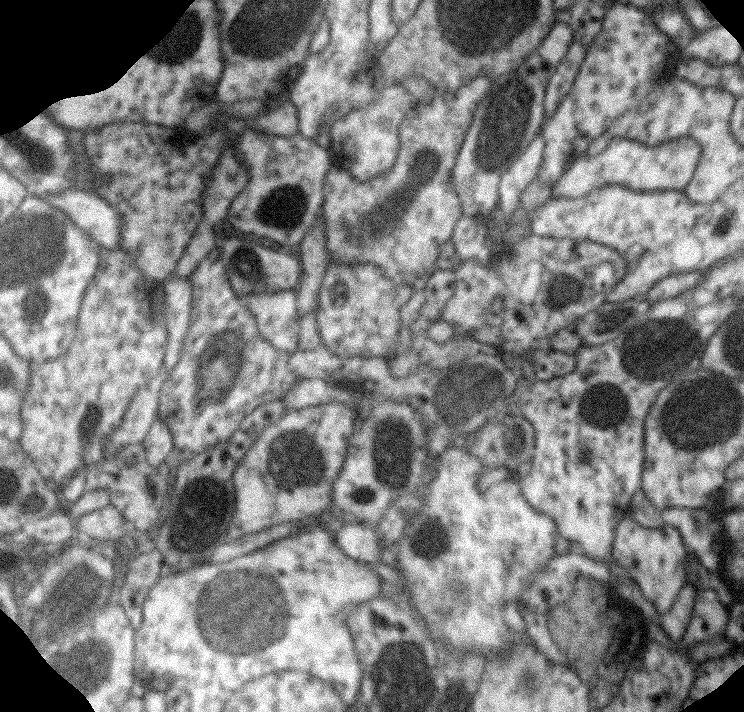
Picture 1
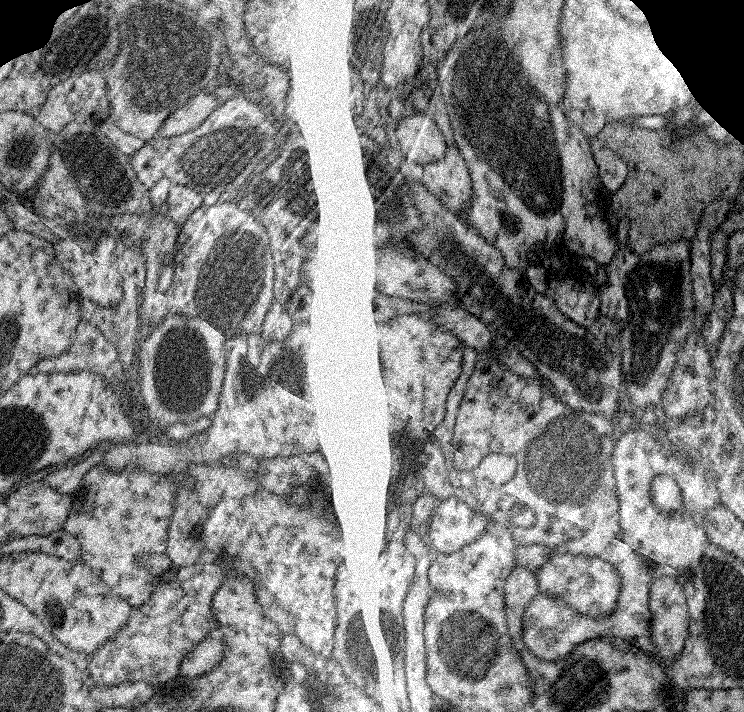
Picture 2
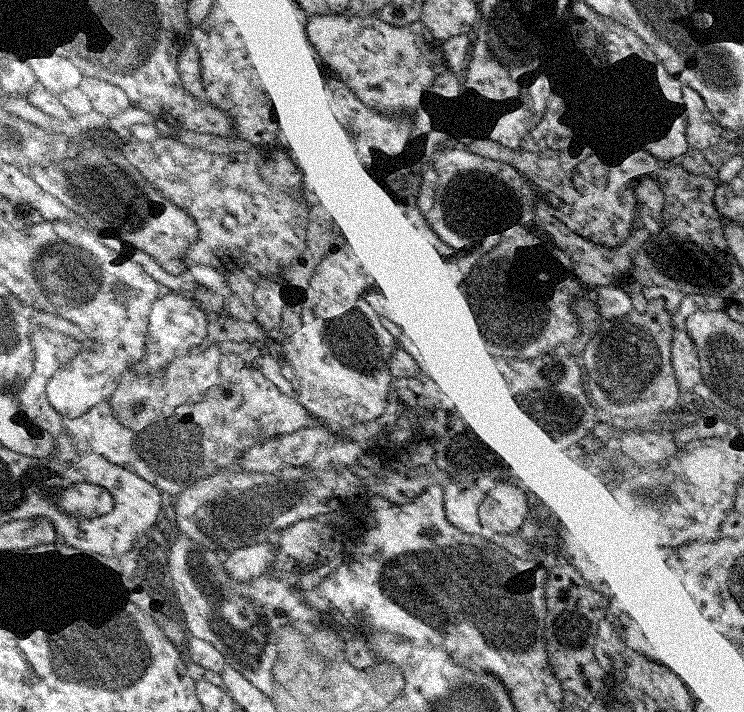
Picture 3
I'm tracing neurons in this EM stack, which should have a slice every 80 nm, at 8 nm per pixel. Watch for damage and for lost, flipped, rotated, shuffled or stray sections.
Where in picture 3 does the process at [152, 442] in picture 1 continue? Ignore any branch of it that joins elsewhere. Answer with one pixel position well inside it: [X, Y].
[612, 302]

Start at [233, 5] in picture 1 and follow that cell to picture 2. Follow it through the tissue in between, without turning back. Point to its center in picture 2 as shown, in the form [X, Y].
[153, 643]

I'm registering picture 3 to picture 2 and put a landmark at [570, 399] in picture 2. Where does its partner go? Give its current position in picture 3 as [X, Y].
[212, 483]

